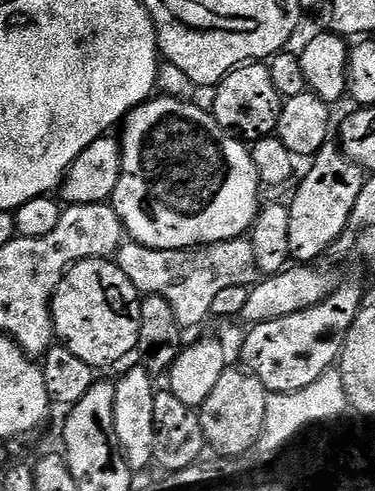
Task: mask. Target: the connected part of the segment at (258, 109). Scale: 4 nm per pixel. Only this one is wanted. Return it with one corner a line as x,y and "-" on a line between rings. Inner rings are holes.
246,63
231,70
220,85
216,86
211,104
213,118
233,137
246,143
272,137
277,132
283,98
273,82
273,76
265,63

